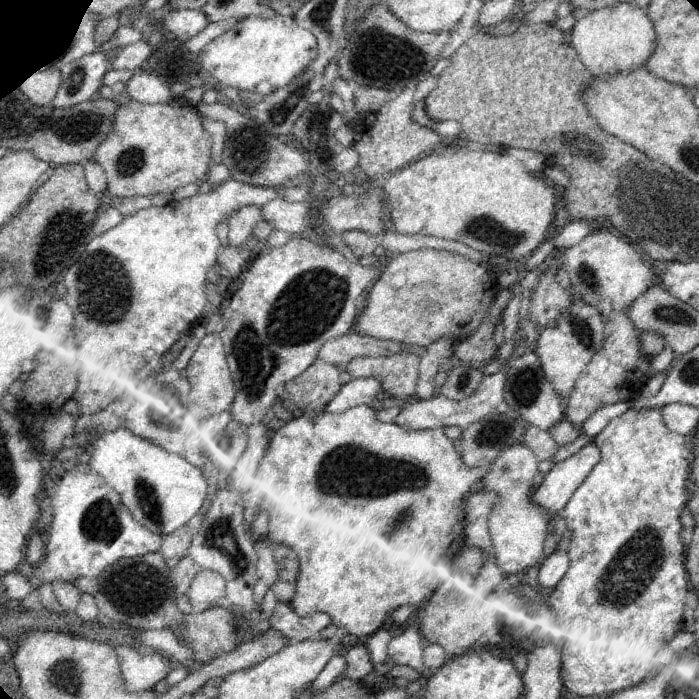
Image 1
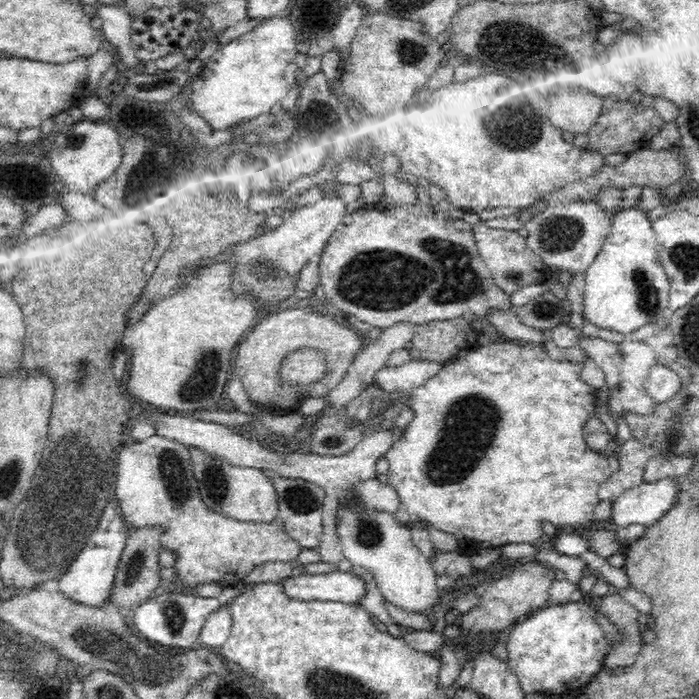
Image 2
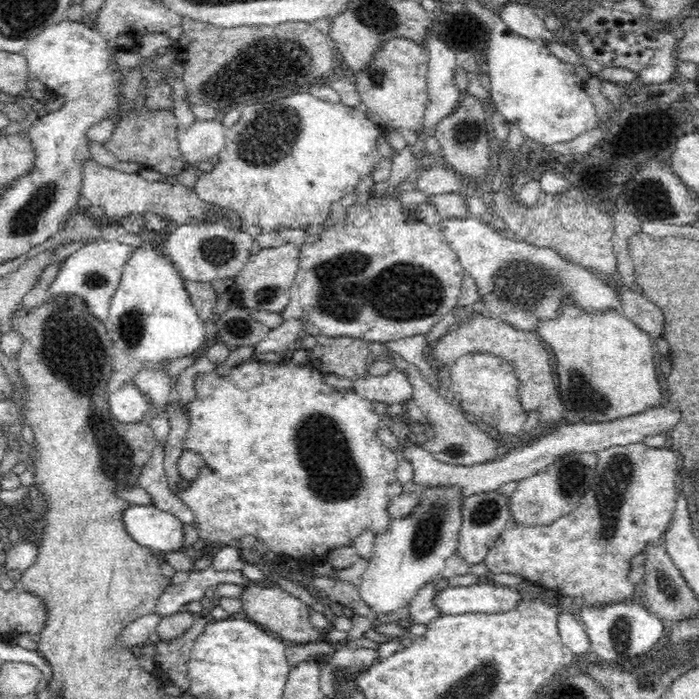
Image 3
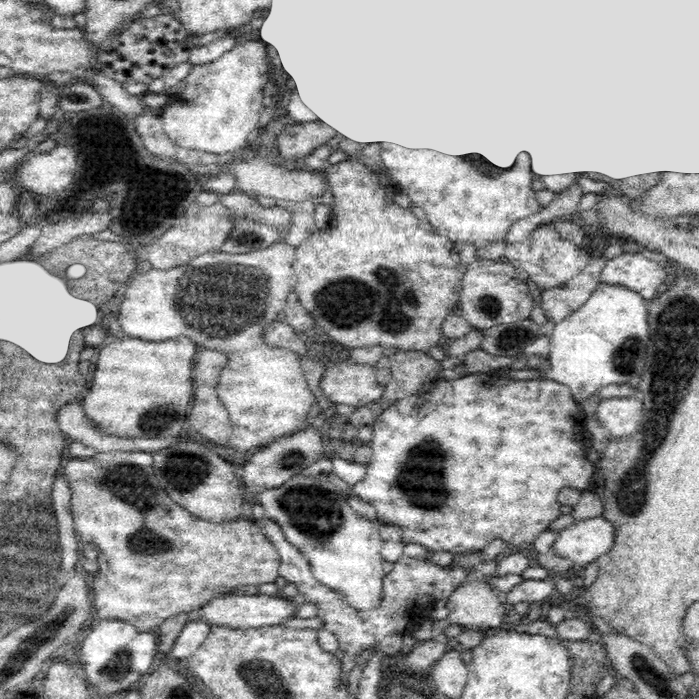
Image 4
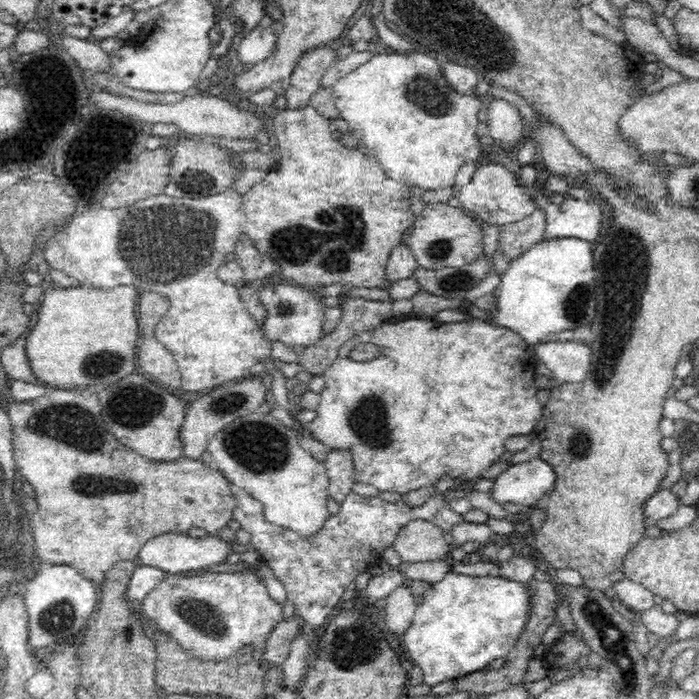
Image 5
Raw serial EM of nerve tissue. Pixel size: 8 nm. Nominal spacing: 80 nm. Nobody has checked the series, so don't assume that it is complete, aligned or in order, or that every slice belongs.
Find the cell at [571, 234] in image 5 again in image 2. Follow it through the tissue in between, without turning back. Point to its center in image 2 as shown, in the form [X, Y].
[693, 254]

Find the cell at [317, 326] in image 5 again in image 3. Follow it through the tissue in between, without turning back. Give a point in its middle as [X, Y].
[397, 388]

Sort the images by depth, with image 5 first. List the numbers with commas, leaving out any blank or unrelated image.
5, 4, 3, 2, 1

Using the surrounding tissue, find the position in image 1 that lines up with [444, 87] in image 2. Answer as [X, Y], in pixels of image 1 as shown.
[136, 209]

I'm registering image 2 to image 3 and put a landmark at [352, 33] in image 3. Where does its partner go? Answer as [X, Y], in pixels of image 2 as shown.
[432, 12]

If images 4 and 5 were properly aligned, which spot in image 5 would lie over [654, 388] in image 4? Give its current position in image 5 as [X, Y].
[603, 333]

